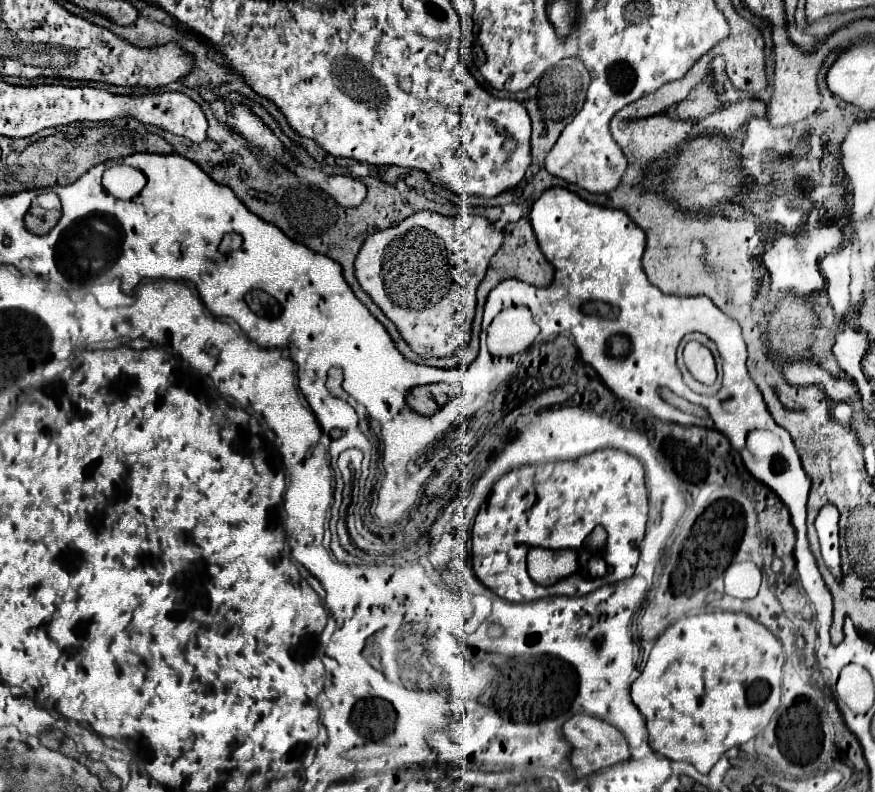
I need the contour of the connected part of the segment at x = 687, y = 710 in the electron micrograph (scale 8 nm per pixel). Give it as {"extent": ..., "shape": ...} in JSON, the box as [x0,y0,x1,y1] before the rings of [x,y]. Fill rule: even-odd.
{"extent":[632,611,784,773],"shape":[[[716,611],[676,621],[658,637],[646,667],[632,683],[632,701],[646,717],[650,747],[666,759],[684,759],[694,763],[700,773],[708,773],[720,755],[730,747],[750,741],[768,725],[780,705],[782,665],[784,653],[780,641],[746,613]]]}

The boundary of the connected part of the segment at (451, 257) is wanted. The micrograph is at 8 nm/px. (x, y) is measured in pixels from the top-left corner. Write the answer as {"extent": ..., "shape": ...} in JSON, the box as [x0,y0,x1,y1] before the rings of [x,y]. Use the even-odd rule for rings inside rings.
{"extent":[356,211,504,357],"shape":[[[418,211],[416,215],[410,215],[408,219],[398,223],[394,227],[394,231],[384,231],[384,239],[366,239],[364,241],[364,245],[356,257],[356,279],[358,279],[360,287],[372,297],[372,301],[384,311],[384,315],[398,327],[402,339],[410,345],[410,349],[416,355],[420,355],[420,357],[452,357],[454,351],[470,339],[470,325],[472,325],[474,309],[476,309],[476,289],[488,271],[492,255],[500,249],[500,243],[504,243],[504,231],[486,217],[476,217],[476,215],[446,217],[446,215],[436,215],[432,211]]]}

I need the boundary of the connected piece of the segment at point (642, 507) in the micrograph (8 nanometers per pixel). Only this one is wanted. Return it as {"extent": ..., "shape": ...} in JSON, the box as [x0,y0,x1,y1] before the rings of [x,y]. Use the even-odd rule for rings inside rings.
{"extent":[472,449,648,601],"shape":[[[600,449],[600,451],[594,451],[590,455],[584,455],[582,459],[574,459],[574,461],[562,461],[562,463],[546,463],[546,465],[528,465],[528,467],[520,467],[520,469],[512,469],[510,473],[506,473],[492,489],[490,497],[482,503],[478,515],[476,515],[476,521],[474,521],[474,527],[472,527],[472,561],[474,561],[474,573],[476,577],[490,589],[494,591],[498,597],[506,599],[506,601],[536,601],[536,599],[542,599],[542,597],[552,597],[552,595],[586,595],[602,585],[608,585],[608,583],[616,583],[616,581],[622,581],[622,579],[628,579],[634,575],[634,569],[636,569],[636,563],[638,563],[638,545],[642,543],[644,539],[644,527],[646,527],[646,517],[648,517],[648,501],[646,501],[646,487],[644,487],[644,469],[642,469],[642,463],[638,459],[634,459],[632,455],[624,453],[624,451],[616,451],[616,449]],[[594,527],[604,527],[604,531],[608,533],[608,549],[606,549],[606,555],[604,559],[592,559],[592,565],[586,565],[590,563],[588,557],[582,561],[580,559],[580,569],[578,573],[572,573],[572,577],[566,577],[566,579],[560,579],[560,583],[554,583],[552,587],[540,587],[536,585],[530,577],[528,577],[528,571],[526,571],[526,555],[528,555],[528,549],[532,547],[548,547],[548,549],[580,549],[584,539],[594,531]]]}

